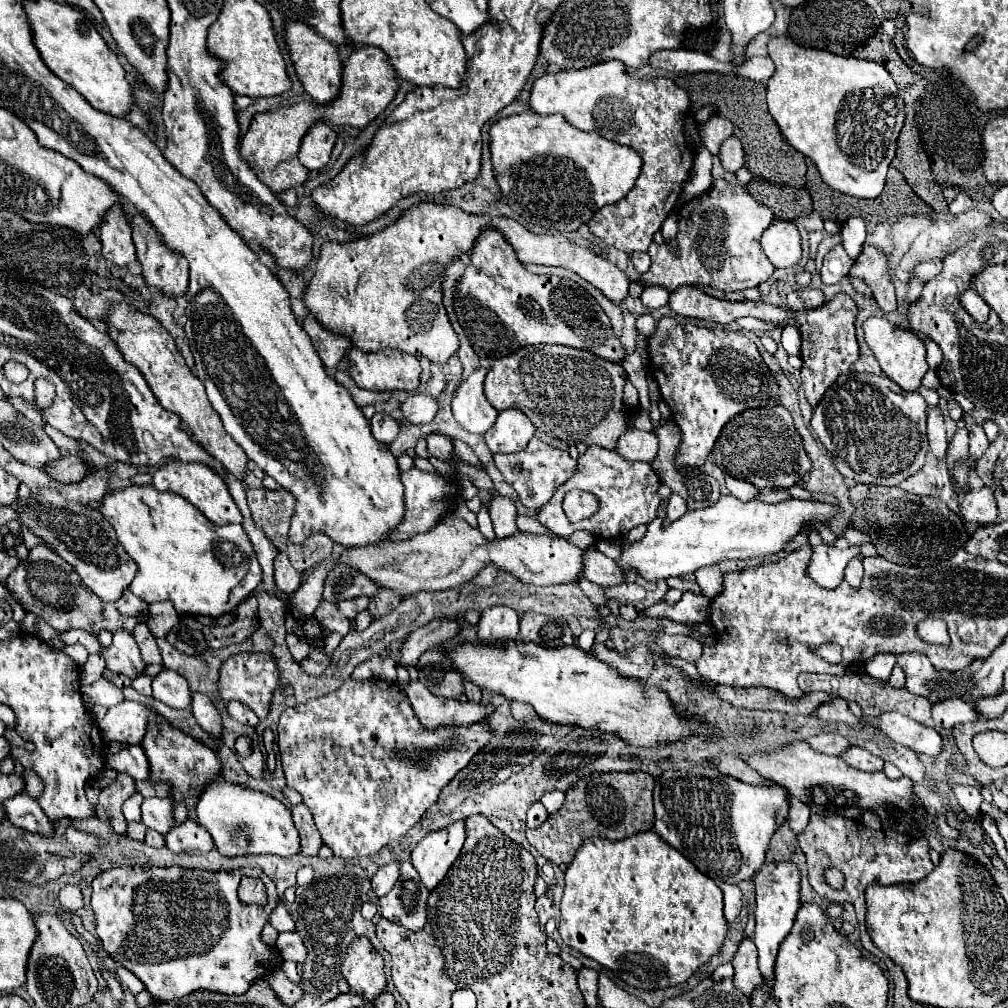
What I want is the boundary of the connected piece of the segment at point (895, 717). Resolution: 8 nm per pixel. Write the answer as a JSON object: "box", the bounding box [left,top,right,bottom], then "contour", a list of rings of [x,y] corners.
{"box":[874,713,944,757],"contour":[[[884,713],[874,721],[874,729],[882,731],[884,735],[888,735],[890,739],[912,747],[914,751],[922,753],[922,755],[930,755],[936,757],[942,753],[944,743],[942,737],[936,729],[926,727],[906,715],[900,713]]]}

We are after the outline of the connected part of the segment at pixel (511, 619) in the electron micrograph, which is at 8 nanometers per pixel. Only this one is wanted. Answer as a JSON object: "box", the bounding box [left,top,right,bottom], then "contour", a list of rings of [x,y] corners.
{"box":[478,605,518,645],"contour":[[[504,605],[482,611],[482,619],[478,623],[478,639],[484,645],[518,641],[518,613]]]}

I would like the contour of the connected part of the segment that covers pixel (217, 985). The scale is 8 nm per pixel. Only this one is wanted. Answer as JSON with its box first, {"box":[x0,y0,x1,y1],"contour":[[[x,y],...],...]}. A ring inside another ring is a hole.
{"box":[90,865,278,1001],"contour":[[[138,865],[100,873],[92,883],[90,901],[104,951],[138,975],[156,1001],[180,999],[198,989],[240,995],[256,979],[268,977],[276,969],[272,955],[278,951],[260,939],[260,931],[278,903],[276,885],[262,869],[210,873]],[[242,877],[256,877],[266,885],[268,905],[258,907],[238,899],[236,891]]]}

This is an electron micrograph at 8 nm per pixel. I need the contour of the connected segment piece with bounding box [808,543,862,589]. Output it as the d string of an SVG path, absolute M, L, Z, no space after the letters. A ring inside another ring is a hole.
M828 545L814 547L812 561L808 565L808 575L826 589L836 589L844 579L844 567L852 557L862 557L860 547L852 545L850 549L842 551Z

